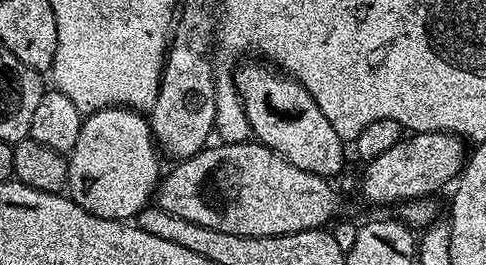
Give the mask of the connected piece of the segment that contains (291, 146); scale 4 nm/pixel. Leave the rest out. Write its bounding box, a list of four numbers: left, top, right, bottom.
[231,62,346,177]

